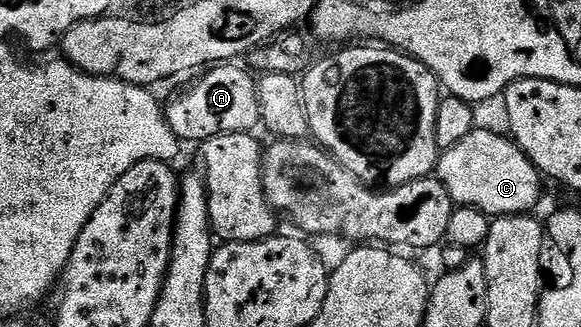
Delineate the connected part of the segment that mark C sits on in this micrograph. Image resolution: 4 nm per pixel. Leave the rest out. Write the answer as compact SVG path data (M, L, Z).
M475 128L456 148L441 151L436 176L448 188L450 201L455 207L470 206L487 216L529 215L542 198L543 175L534 167L534 161L524 153L518 143L504 134L493 134Z

